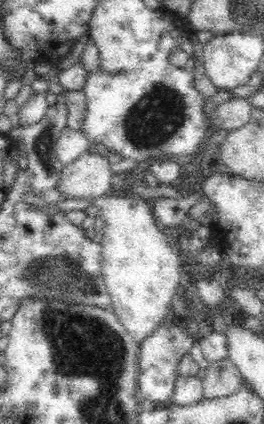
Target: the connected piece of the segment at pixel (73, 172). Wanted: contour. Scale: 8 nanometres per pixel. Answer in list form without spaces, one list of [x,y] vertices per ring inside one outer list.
[[[88,151],[83,153],[77,161],[64,166],[53,188],[59,191],[65,199],[97,199],[110,193],[112,175],[107,157]]]

